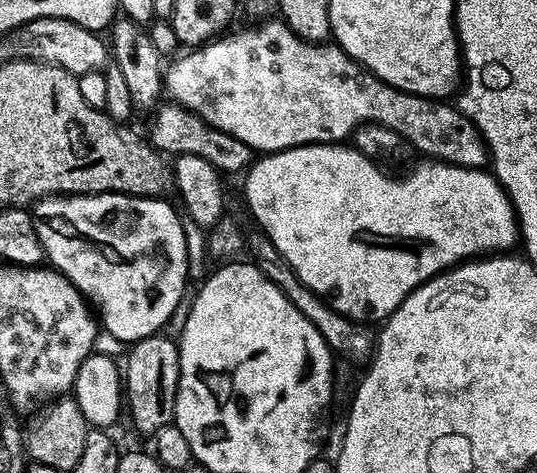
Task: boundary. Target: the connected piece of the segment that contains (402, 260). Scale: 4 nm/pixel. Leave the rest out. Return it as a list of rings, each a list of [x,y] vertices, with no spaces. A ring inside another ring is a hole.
[[[310,143],[304,146],[289,147],[283,151],[272,152],[251,163],[244,179],[246,202],[258,222],[258,226],[270,237],[274,250],[279,254],[285,265],[300,279],[308,289],[326,300],[329,307],[346,318],[357,322],[381,323],[390,317],[410,293],[418,286],[423,286],[430,278],[436,277],[442,271],[458,265],[459,262],[473,259],[485,254],[495,254],[511,251],[520,238],[520,227],[514,208],[502,186],[494,179],[493,173],[482,168],[469,166],[454,166],[451,162],[437,160],[422,160],[410,174],[402,178],[392,178],[377,168],[379,165],[371,158],[363,155],[353,145],[343,143]]]

